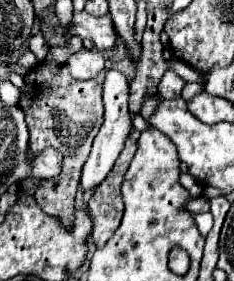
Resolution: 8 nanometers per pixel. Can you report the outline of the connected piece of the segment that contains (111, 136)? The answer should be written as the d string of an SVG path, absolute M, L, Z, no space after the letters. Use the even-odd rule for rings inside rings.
M109 70L107 76L105 76L105 88L103 88L103 104L105 104L105 122L99 130L99 134L95 136L95 142L93 142L93 150L83 166L83 172L81 172L81 188L83 192L87 190L93 190L97 188L103 178L109 174L109 170L113 168L127 136L131 134L133 130L133 124L131 124L131 118L129 118L129 110L127 110L127 102L129 102L129 82L127 78L119 72L119 70Z

